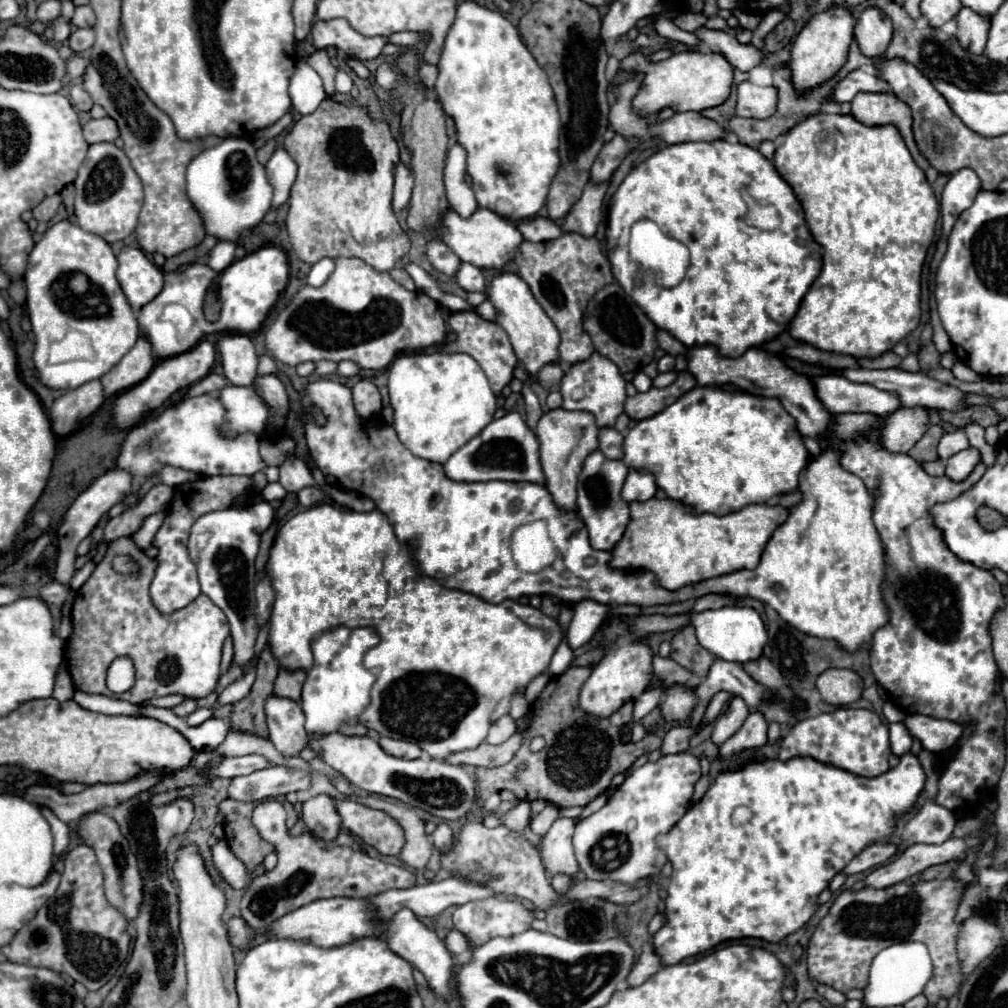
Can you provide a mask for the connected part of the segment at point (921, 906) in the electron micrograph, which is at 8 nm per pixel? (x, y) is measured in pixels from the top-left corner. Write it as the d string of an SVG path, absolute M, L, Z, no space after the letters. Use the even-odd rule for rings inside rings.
M955 876L911 884L897 882L889 888L867 886L861 890L843 890L807 944L809 978L843 994L853 988L863 990L871 960L883 948L903 940L915 940L923 942L933 958L933 976L923 992L929 1006L935 1006L941 998L953 998L965 980L957 956L957 936L963 922L955 922L963 890L965 884Z

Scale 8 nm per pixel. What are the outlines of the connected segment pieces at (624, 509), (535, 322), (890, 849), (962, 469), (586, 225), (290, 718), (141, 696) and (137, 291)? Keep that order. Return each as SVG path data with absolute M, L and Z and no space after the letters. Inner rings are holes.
M599 450L591 452L583 462L583 470L577 482L577 496L579 496L577 512L589 530L593 548L597 550L613 550L629 524L629 504L623 502L621 498L621 488L627 478L627 472L629 468L621 460L609 460Z
M503 272L493 278L489 284L489 300L497 310L497 324L505 328L509 334L509 340L513 344L513 350L517 354L517 360L527 368L531 376L535 376L545 364L557 364L559 362L559 332L553 324L553 320L545 314L545 310L537 304L533 298L529 286L511 272Z
M869 844L867 848L863 848L863 852L859 852L845 868L843 874L857 874L857 872L865 872L869 868L881 866L885 864L893 854L897 852L895 844Z
M977 448L961 450L961 452L957 452L955 456L951 456L951 458L947 460L945 474L947 474L951 480L961 482L961 480L965 480L965 478L971 474L971 470L973 470L975 464L979 462L979 458L981 458L981 454L979 454Z
M589 182L583 190L583 196L571 208L571 212L563 218L563 232L577 232L581 236L595 236L597 224L601 220L601 204L605 196L607 184Z
M271 694L265 702L269 740L285 756L297 756L307 746L301 706L289 698Z
M119 538L109 544L105 558L79 588L71 612L73 638L65 652L67 668L77 690L127 700L131 704L167 694L197 700L215 690L221 676L221 650L229 636L229 622L221 608L217 608L205 594L199 594L191 604L173 614L159 612L149 596L155 566L157 562L149 560L131 538ZM115 556L131 556L139 566L137 572L115 572ZM117 656L129 656L137 670L135 686L123 694L111 694L105 686L105 672Z
M125 246L117 260L117 280L131 308L137 312L161 292L163 272L139 248Z

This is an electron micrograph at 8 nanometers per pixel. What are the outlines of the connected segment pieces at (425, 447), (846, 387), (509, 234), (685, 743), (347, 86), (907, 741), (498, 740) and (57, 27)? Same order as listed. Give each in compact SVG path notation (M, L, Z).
M401 354L389 368L387 388L399 440L415 456L439 464L477 436L493 420L497 408L485 372L467 354Z
M817 376L811 378L811 382L817 398L831 414L869 412L877 416L889 416L901 406L901 400L895 392L885 392L871 384L855 384L843 376Z
M479 208L471 218L463 220L459 218L453 210L449 210L441 222L441 226L437 228L437 232L441 230L441 240L467 264L473 264L477 268L487 268L487 270L503 270L503 266L507 266L511 260L515 260L517 256L517 248L525 242L523 234L519 232L519 228L497 216L495 212L487 210L487 208Z
M675 726L671 728L665 738L663 738L663 746L661 746L661 754L679 754L685 752L689 748L689 740L693 736L693 730L687 726Z
M338 70L335 79L335 93L348 94L353 87L353 81L349 74Z
M899 722L899 724L889 724L889 742L891 742L891 752L895 756L903 756L911 750L913 738L909 736L907 728Z
M503 716L503 718L499 718L499 720L491 726L489 736L487 736L487 744L503 744L515 730L517 730L515 720L509 718L509 716Z
M59 16L57 20L55 20L55 24L53 24L53 32L55 32L55 36L53 36L53 40L55 42L65 42L67 38L69 38L69 34L71 34L71 26Z

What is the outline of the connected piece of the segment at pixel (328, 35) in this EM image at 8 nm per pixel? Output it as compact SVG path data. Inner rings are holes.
M343 18L315 22L311 36L313 36L313 44L317 48L335 46L335 48L343 50L347 56L357 58L361 62L381 56L381 50L385 48L385 44L389 44L389 38L385 38L385 36L367 38L367 36L355 32Z

